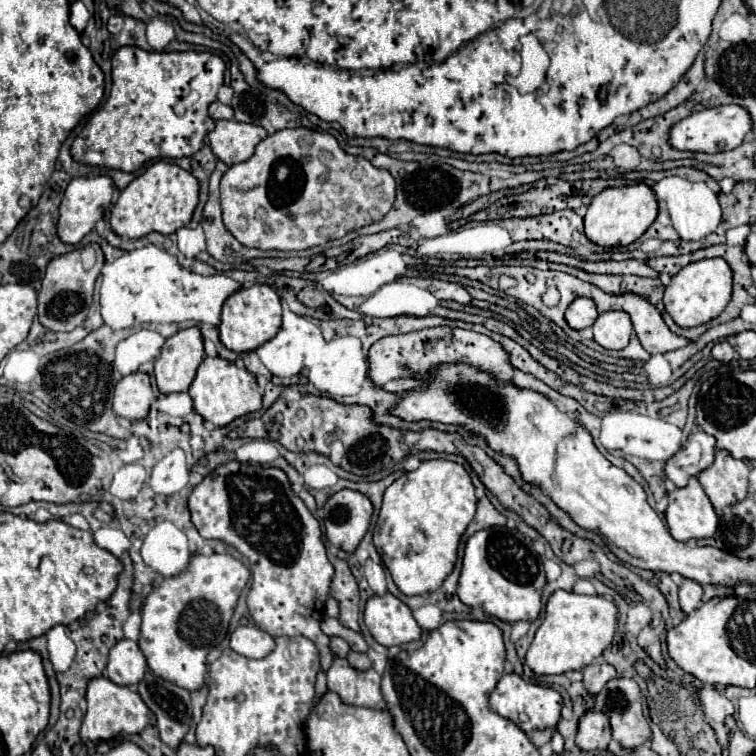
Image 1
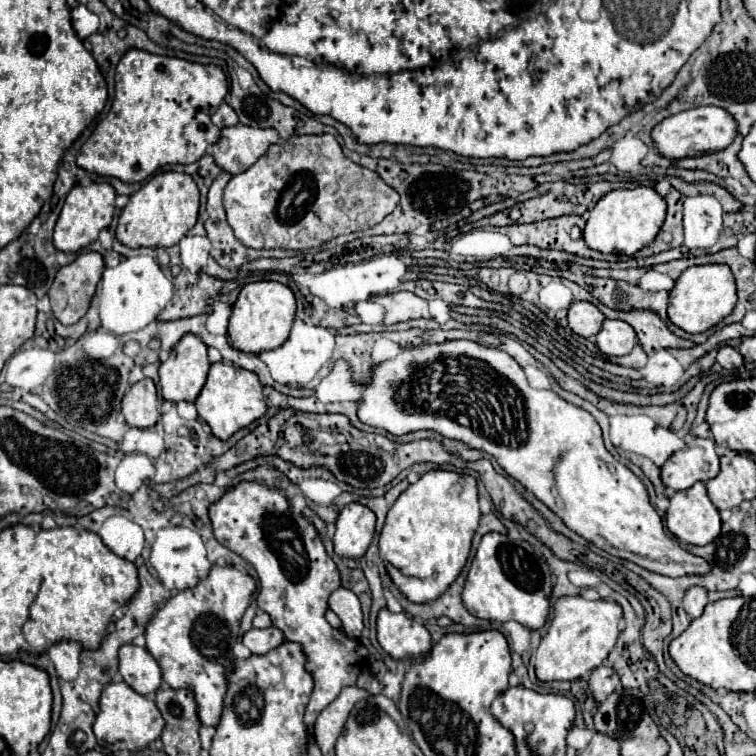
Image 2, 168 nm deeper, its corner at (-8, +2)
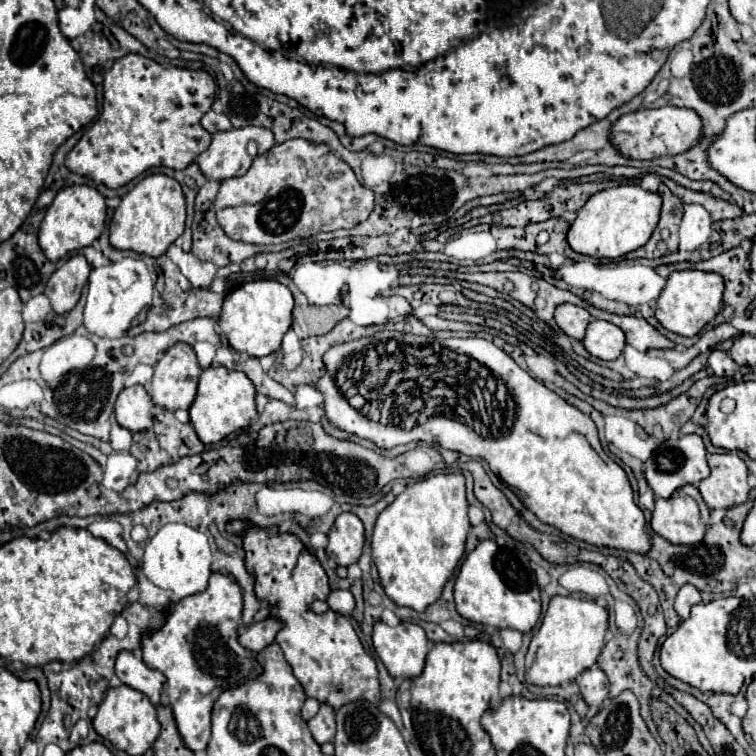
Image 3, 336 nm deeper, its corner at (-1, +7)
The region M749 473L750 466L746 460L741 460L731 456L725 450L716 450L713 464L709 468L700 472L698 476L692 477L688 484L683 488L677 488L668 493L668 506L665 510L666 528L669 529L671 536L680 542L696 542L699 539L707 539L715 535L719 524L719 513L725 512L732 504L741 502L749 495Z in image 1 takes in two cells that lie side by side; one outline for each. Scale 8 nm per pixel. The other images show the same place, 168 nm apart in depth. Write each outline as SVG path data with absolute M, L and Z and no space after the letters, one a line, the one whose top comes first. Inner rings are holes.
M716 450L713 464L696 478L714 510L723 513L749 495L749 473L746 460L735 458L725 450Z
M692 477L685 487L668 493L667 499L666 528L675 540L694 543L715 535L719 512L714 510L696 477Z

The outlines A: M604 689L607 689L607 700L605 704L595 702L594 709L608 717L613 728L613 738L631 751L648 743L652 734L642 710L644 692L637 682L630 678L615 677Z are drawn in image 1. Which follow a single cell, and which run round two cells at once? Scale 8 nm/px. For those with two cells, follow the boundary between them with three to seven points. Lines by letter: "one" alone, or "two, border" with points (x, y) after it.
A: one

